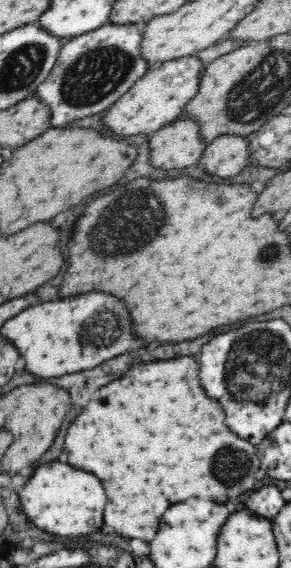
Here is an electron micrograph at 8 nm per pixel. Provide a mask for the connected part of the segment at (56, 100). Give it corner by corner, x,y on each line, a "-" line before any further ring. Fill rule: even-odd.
108,23
85,34
70,37
63,40
63,46
59,53
59,60
45,82
37,88
36,94
51,108
51,124
63,126
65,122
85,118
97,112
103,112
112,107
129,88
137,82
152,67
143,59
141,43
143,40
143,25
140,24
115,24

